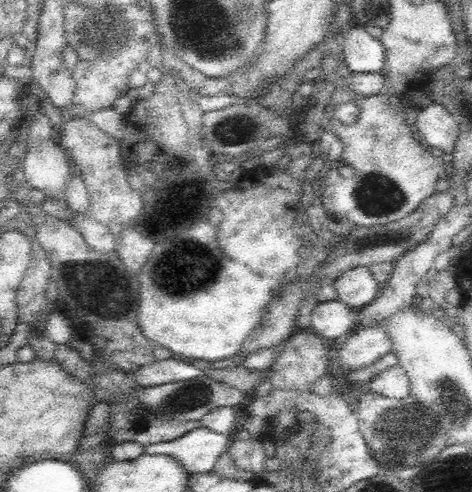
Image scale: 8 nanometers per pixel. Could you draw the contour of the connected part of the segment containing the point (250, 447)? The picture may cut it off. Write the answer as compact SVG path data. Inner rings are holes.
M254 435L252 437L254 439L239 440L239 438L236 438L235 441L230 441L226 451L236 467L245 472L248 470L249 476L256 476L265 470L264 462L268 458L264 453L262 440Z

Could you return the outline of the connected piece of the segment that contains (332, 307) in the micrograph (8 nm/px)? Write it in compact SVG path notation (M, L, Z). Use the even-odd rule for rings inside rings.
M340 300L319 302L312 312L312 330L324 338L349 334L356 326L355 310Z

